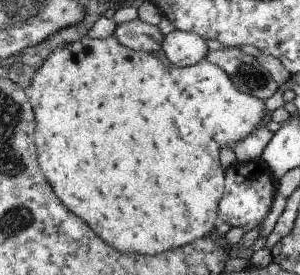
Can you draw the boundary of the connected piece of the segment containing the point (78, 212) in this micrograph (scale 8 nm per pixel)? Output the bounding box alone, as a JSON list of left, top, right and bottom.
[25,35,224,256]

